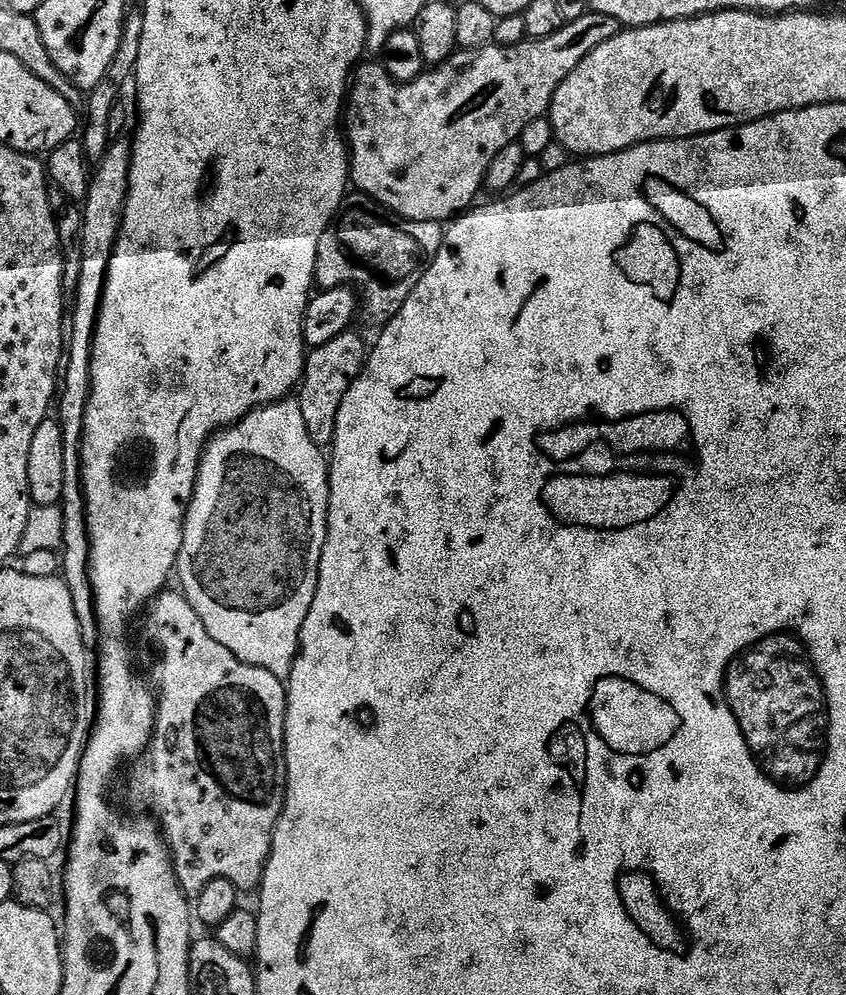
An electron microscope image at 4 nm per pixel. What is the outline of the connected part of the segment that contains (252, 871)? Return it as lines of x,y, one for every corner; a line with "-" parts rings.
165,590
156,596
152,603
147,605
146,611
143,613
144,620
144,636
152,644
160,644
160,661
156,664
156,680
154,679
154,688
158,693
156,702
156,728
152,732
152,741
148,744
146,759
140,758
135,761
127,769
128,772
128,800
132,804
141,804
144,808
149,808
151,815
155,817
160,826
160,831
164,833
164,838
168,846
168,851
172,853
172,865
176,867
176,877
180,883
180,889
183,890
185,896
195,898
202,894
202,886
206,886
206,882
214,882
214,878
226,878
230,882
234,882
234,886
238,890
244,888
259,889
260,880
264,877
264,867
270,858
270,850
272,849
272,835
276,829
276,823
280,817
280,811
284,809
284,788
288,785
288,775
286,774
286,762
284,761
284,718
288,714
288,693
286,691
285,681
274,678
274,674
270,674
270,670
262,670
258,666
250,666
246,662
242,662
238,658
234,658
234,654
230,654
230,650
226,650
226,646
218,646
218,642
214,642
214,638
210,638
210,630
206,630
206,626
202,626
202,618
198,618
198,614
194,610
194,606
190,606
190,602
184,597
183,591

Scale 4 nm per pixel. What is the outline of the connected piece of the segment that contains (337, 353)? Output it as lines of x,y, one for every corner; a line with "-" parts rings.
356,330
338,334
338,338
330,338
326,346
318,346
307,353
298,399
302,418
306,421
306,430
322,450
327,449
332,443
338,426
338,410
342,407
342,398
346,398
346,390
350,390
350,386
364,371
368,353
369,349
366,344
364,348
364,340

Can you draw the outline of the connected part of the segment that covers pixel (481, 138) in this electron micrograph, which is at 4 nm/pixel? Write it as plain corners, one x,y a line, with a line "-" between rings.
590,10
582,18
565,22
562,30
546,38
529,38
518,46
491,43
485,48
457,50
444,64
429,67
416,80
404,84
392,80
380,62
361,63
353,71
346,97
351,187
408,220
451,221
473,207
472,199
482,192
486,170
490,170
490,162
494,162
497,154
517,143
530,122
549,115
554,94
566,82
570,70
590,50
598,50
602,42
614,38
620,31
622,25
614,18

